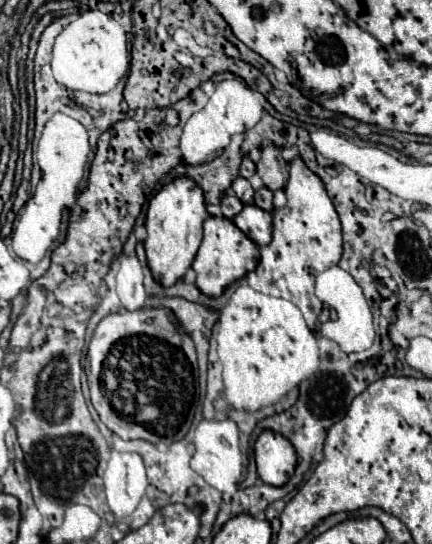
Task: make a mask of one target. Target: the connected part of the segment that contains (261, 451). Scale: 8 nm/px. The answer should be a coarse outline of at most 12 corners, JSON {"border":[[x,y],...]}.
{"border":[[264,430],[254,456],[258,476],[284,486],[296,450],[282,434]]}

